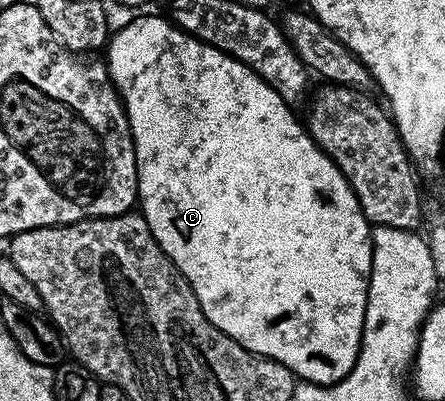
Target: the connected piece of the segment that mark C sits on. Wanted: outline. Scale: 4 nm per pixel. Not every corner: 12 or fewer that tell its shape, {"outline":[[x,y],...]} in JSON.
{"outline":[[104,49],[138,201],[204,315],[336,385],[372,226],[243,61]]}

